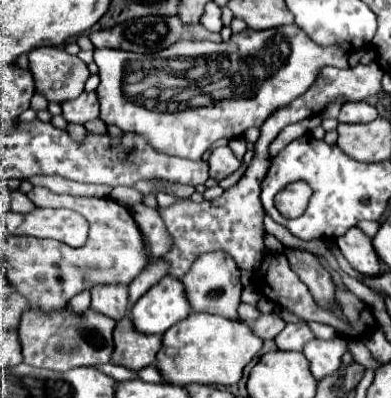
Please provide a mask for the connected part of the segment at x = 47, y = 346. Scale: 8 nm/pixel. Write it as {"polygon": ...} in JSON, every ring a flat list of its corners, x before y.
{"polygon":[[71,308,53,314,41,314,39,310,27,310,19,324,19,342,23,348,23,362,33,368,47,368,55,372,67,372,77,366,105,364,113,352,113,328,115,322,91,308,85,314,75,314]]}

